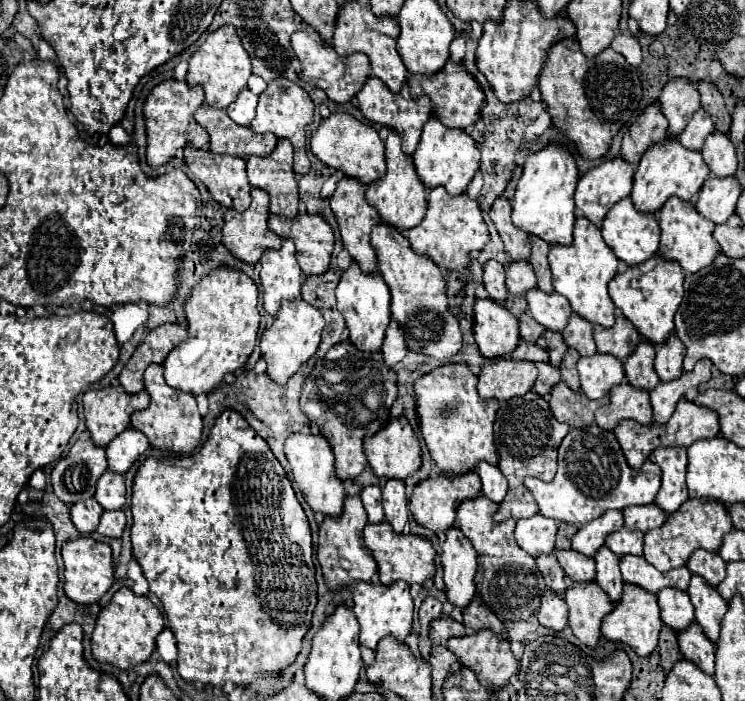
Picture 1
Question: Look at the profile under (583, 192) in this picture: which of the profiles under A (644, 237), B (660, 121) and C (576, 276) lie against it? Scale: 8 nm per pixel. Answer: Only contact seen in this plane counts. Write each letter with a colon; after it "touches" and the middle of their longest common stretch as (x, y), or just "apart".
A: touches (611, 207)
B: touches (626, 160)
C: touches (589, 219)

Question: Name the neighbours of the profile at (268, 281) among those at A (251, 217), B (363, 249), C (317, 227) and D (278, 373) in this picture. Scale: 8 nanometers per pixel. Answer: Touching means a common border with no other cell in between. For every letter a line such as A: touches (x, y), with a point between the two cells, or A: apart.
A: touches (271, 248)
B: apart
C: touches (295, 255)
D: touches (281, 303)

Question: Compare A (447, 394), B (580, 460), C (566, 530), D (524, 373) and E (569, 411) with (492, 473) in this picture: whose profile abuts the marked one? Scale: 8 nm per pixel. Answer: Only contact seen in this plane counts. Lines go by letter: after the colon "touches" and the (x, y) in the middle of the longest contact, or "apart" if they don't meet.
A: touches (486, 461)
B: apart
C: apart
D: apart
E: apart

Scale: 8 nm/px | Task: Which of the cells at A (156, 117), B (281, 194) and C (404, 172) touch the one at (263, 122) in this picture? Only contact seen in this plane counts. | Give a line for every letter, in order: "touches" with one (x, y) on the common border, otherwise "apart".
A: apart
B: touches (293, 153)
C: apart

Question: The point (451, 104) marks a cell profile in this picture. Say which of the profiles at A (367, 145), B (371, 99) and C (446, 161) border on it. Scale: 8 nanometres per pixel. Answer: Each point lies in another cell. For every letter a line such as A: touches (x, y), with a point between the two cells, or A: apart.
A: apart
B: touches (428, 97)
C: touches (446, 125)

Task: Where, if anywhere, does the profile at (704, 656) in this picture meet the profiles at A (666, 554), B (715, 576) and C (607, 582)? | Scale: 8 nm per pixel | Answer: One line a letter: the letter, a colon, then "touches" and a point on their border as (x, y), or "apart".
A: apart
B: apart
C: apart

